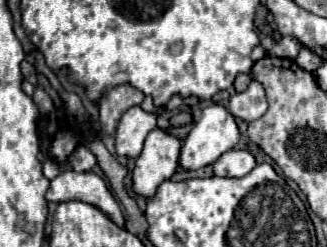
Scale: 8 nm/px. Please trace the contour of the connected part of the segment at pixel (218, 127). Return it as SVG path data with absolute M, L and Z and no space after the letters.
M209 105L187 135L179 163L183 169L201 169L211 165L219 155L231 151L239 143L239 137L235 117L223 105Z

